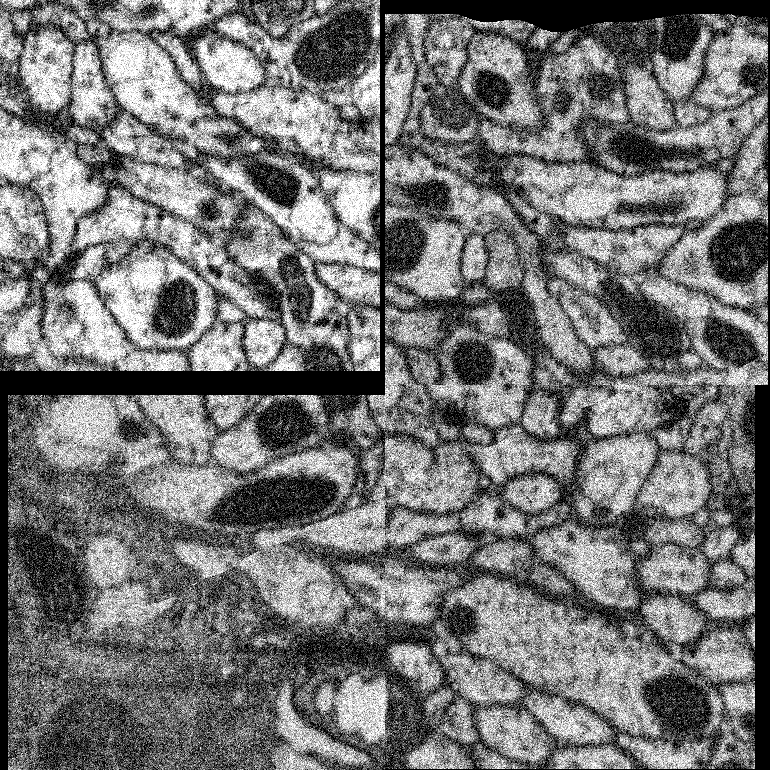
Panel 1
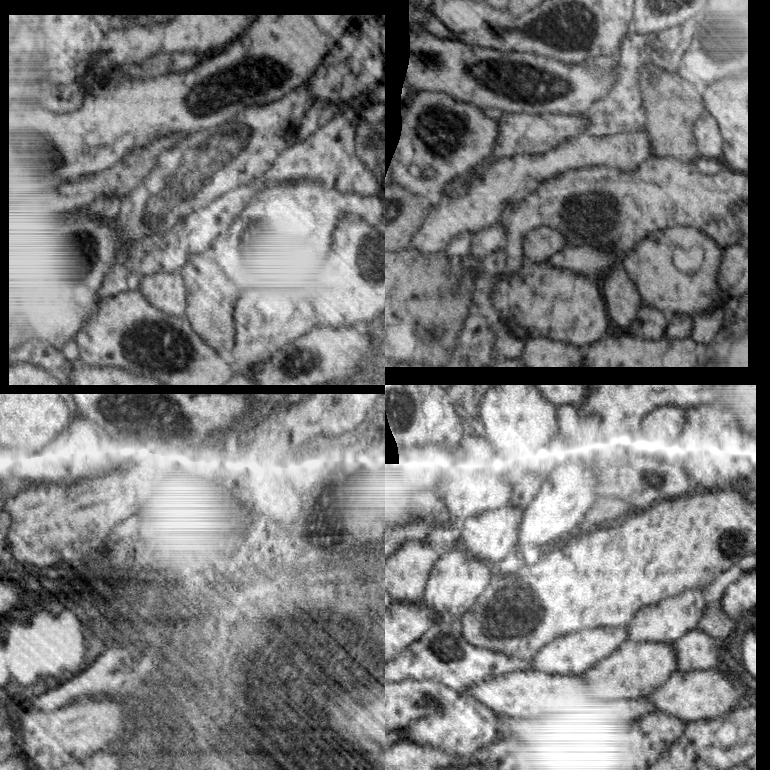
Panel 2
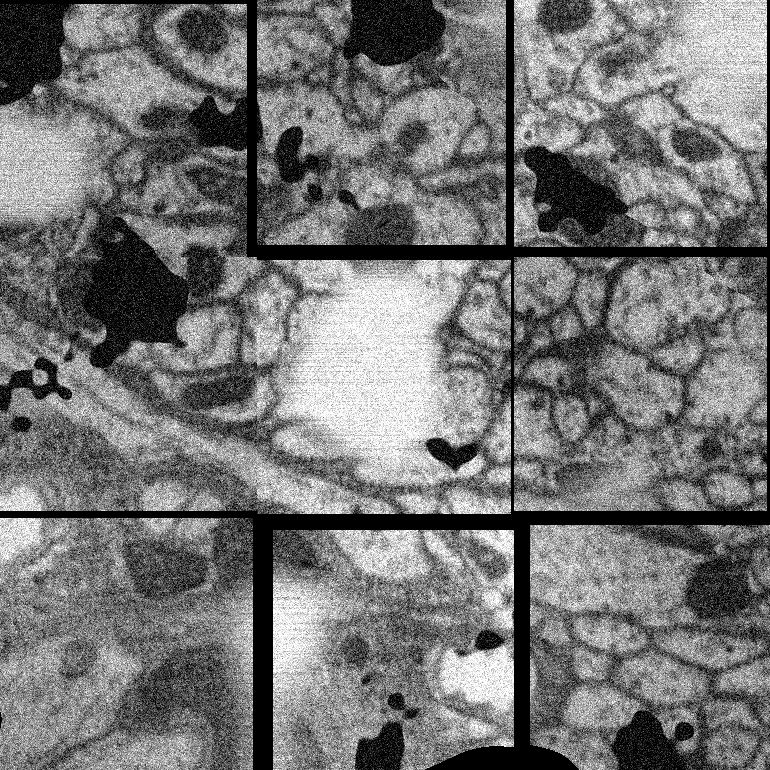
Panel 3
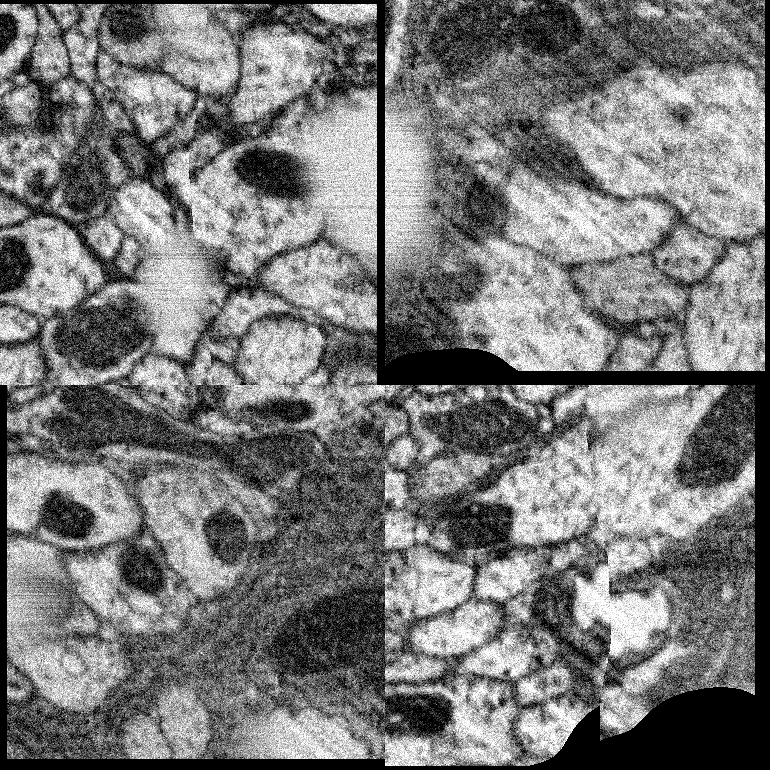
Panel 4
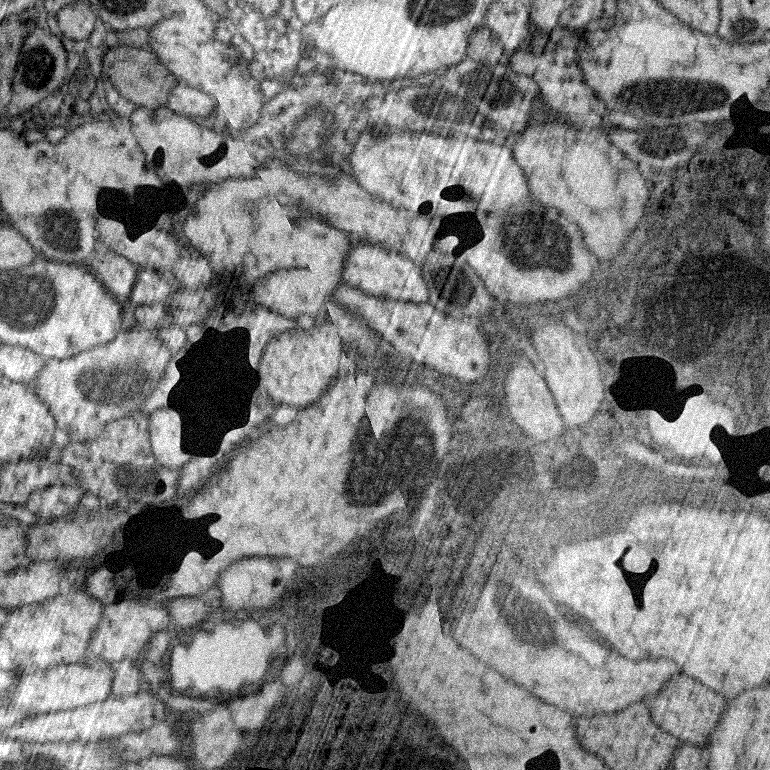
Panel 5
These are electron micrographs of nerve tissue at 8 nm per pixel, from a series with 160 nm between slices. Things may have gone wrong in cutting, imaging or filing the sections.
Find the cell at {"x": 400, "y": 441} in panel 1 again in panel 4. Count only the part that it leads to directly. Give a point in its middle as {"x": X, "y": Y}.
{"x": 275, "y": 355}

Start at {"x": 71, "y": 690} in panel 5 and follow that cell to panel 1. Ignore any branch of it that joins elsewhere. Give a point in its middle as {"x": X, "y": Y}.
{"x": 510, "y": 731}

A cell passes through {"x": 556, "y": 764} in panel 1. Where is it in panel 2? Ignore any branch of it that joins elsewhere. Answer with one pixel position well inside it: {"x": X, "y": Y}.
{"x": 527, "y": 694}

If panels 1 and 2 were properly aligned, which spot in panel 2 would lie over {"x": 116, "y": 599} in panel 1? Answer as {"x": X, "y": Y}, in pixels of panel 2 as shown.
{"x": 298, "y": 523}

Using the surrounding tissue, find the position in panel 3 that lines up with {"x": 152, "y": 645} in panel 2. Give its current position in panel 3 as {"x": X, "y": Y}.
{"x": 347, "y": 689}

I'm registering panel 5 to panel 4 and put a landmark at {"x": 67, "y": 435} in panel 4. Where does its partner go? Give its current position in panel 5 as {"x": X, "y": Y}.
{"x": 476, "y": 121}

